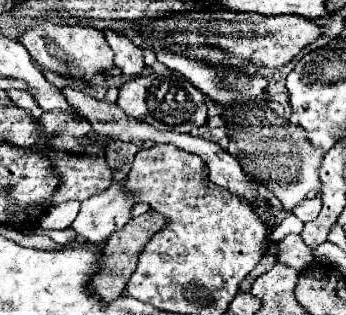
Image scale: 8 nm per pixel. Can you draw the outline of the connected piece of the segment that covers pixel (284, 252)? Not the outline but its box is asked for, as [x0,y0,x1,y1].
[276,234,314,272]

